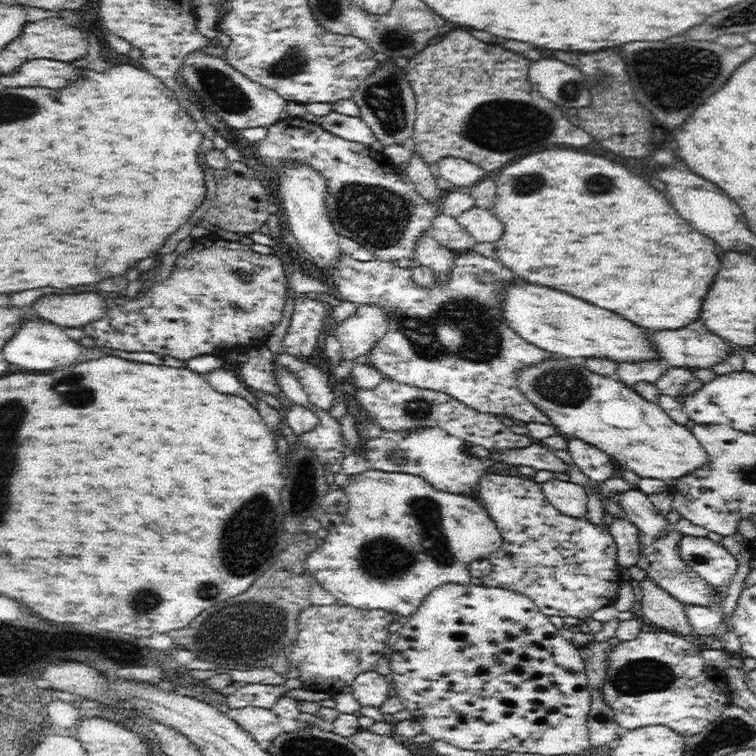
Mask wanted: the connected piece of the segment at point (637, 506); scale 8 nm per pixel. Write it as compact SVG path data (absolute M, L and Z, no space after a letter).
M630 488L620 496L614 496L614 501L624 510L624 516L633 522L642 534L659 538L664 532L668 532L670 526L668 518L660 514L648 498L648 494L639 488Z

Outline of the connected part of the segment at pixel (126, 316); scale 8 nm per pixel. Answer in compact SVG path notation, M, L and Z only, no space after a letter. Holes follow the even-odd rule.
M217 237L218 240L208 240L208 238L200 238L194 242L194 246L187 250L185 253L178 255L176 260L176 266L170 274L168 280L154 281L149 290L138 292L138 294L130 298L130 300L124 300L124 298L108 298L106 300L107 309L106 314L100 320L92 322L92 324L86 324L84 330L88 336L92 336L96 342L96 346L100 348L116 348L116 350L128 350L128 352L149 352L156 354L170 354L178 360L190 360L190 358L196 358L196 356L204 356L204 354L220 357L222 354L222 348L230 347L249 347L257 346L267 341L267 337L280 323L282 316L282 309L286 302L286 289L287 289L287 276L285 275L284 261L279 254L260 254L254 252L250 245L242 244L241 241L230 241ZM238 274L250 274L250 280L242 280Z

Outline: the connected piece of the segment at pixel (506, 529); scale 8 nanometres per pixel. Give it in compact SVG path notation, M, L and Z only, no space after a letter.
M487 474L483 480L480 480L478 486L478 494L475 498L480 500L481 505L485 508L490 518L495 522L500 534L502 535L502 546L489 556L489 561L493 564L493 571L482 578L482 586L493 586L494 588L512 589L514 592L521 592L531 598L533 603L540 609L545 616L559 616L559 617L574 617L577 619L586 619L591 617L593 612L600 610L602 606L612 606L618 600L618 593L620 592L620 585L622 578L620 572L617 570L617 546L614 537L606 525L598 526L590 523L588 518L574 518L560 512L547 498L542 490L542 485L534 482L532 478L528 477L514 477L514 476L500 476L500 474Z

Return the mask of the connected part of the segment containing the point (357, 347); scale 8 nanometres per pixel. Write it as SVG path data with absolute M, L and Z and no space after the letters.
M358 304L356 312L333 332L340 342L343 360L365 360L369 351L386 335L388 315L377 304Z

